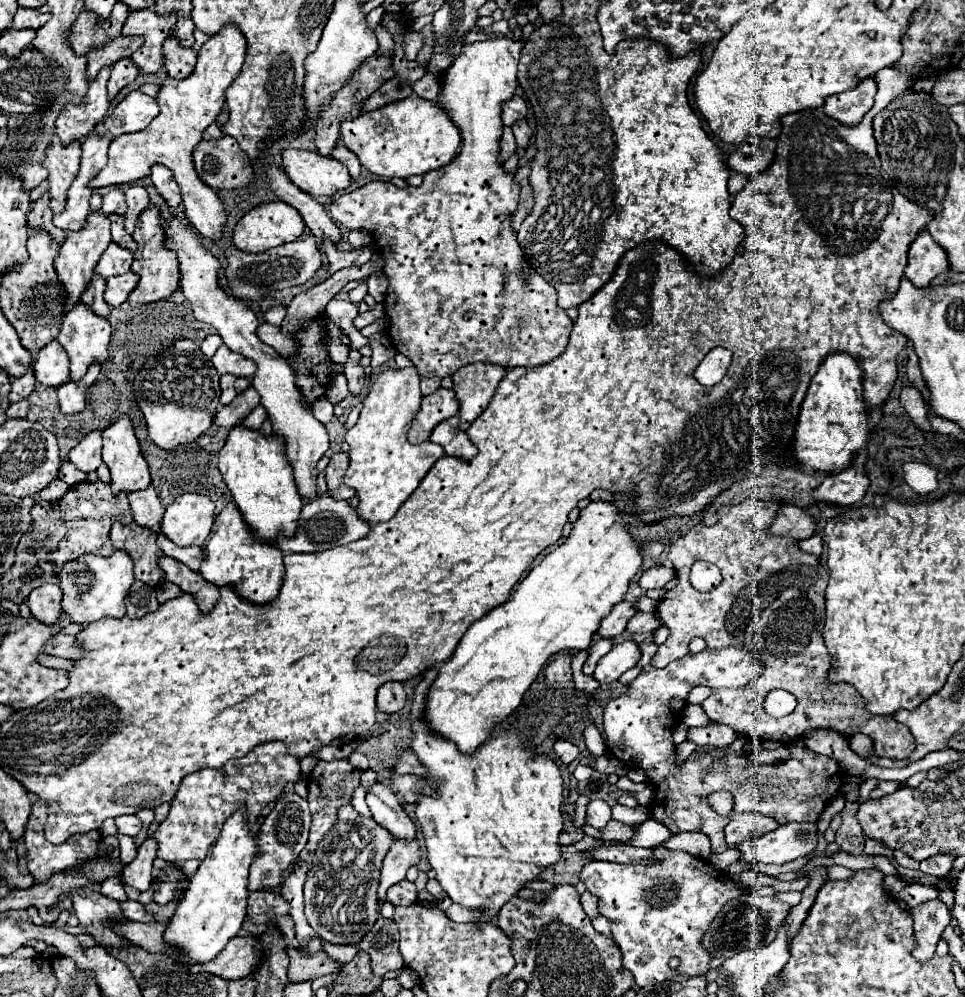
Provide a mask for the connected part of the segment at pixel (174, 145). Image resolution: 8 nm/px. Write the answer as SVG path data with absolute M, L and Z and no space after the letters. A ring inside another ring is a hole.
M226 23L220 29L220 33L214 33L200 47L198 63L186 79L182 79L182 81L172 79L172 77L164 79L164 83L160 85L158 95L156 95L160 113L152 119L152 123L142 131L120 135L110 143L108 163L90 181L92 189L138 181L138 179L150 175L150 167L154 163L160 163L174 173L174 177L182 189L182 203L184 203L184 213L186 213L188 221L204 237L220 239L222 225L226 223L226 213L224 213L222 201L218 199L216 191L210 189L198 177L198 173L194 169L192 153L194 153L194 147L200 143L206 127L210 123L214 123L214 119L218 117L218 113L224 105L224 91L238 77L244 57L246 57L246 39L244 39L242 31L234 23Z

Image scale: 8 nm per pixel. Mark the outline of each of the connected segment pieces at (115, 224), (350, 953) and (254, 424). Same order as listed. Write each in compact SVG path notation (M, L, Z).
M110 215L110 221L112 221L112 241L118 243L120 247L126 247L130 251L136 251L136 243L134 239L126 233L124 229L124 217L120 215Z
M326 943L324 949L326 949L326 953L328 953L336 963L340 963L342 967L344 967L346 963L350 963L350 961L356 957L356 953L358 953L358 947L356 947L356 945L332 945L332 943Z
M259 404L241 423L250 429L261 429L262 423L268 418L265 408Z

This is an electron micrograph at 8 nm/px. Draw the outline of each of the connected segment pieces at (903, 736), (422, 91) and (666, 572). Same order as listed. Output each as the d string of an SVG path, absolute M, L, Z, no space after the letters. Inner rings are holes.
M748 499L734 507L720 507L718 509L718 523L704 525L702 521L696 523L686 535L676 539L670 545L668 559L674 563L678 585L666 593L666 597L658 605L658 617L662 625L670 629L670 637L660 645L656 653L658 665L668 665L672 661L682 658L689 652L689 643L692 637L702 637L708 645L708 649L726 649L726 647L742 647L750 653L756 653L760 657L760 663L764 663L764 673L746 683L744 687L736 689L714 689L708 699L702 701L702 707L706 715L718 723L724 723L732 727L738 735L752 737L752 739L772 739L780 741L784 745L790 745L794 741L800 741L808 737L812 731L826 729L846 735L852 733L866 733L876 747L876 753L880 757L890 757L894 761L904 761L914 751L914 737L910 729L902 723L898 723L890 715L872 715L866 709L864 699L856 689L848 683L840 682L830 684L827 680L828 665L830 665L830 653L822 639L822 627L824 627L824 611L826 611L826 585L828 585L828 571L822 567L820 559L816 555L804 553L798 549L798 541L788 537L772 537L766 533L766 527L770 519L774 519L778 511L778 505L774 501L760 501L760 499ZM696 559L710 559L714 565L722 571L722 583L720 587L700 593L690 585L688 573ZM772 689L786 689L796 699L796 709L782 719L776 719L764 711L764 699Z
M426 73L420 81L416 81L416 83L412 85L412 91L414 91L416 95L424 97L424 99L432 99L432 101L434 101L434 99L438 97L438 93L440 93L440 81L438 81L436 75Z
M656 565L648 571L642 573L640 577L640 587L642 589L654 589L654 587L664 587L670 579L674 577L674 569L666 569L662 565Z

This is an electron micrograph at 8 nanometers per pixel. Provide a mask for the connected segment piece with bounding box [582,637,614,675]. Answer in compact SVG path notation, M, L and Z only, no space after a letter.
M600 637L598 641L594 641L592 645L590 645L590 655L588 655L588 659L586 659L586 663L584 663L584 673L586 675L592 675L594 673L594 667L596 667L596 663L600 661L600 657L604 657L610 649L614 647L614 641L610 641L610 639L604 639L604 637Z

